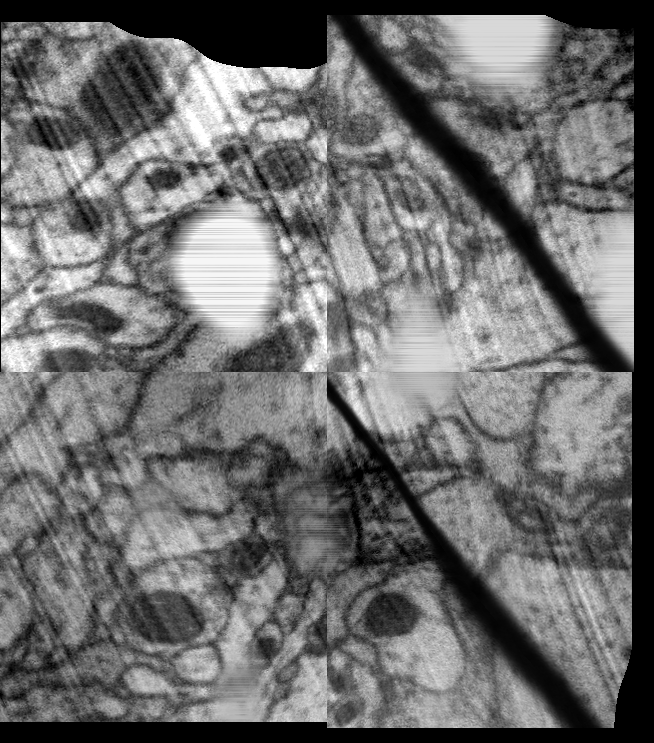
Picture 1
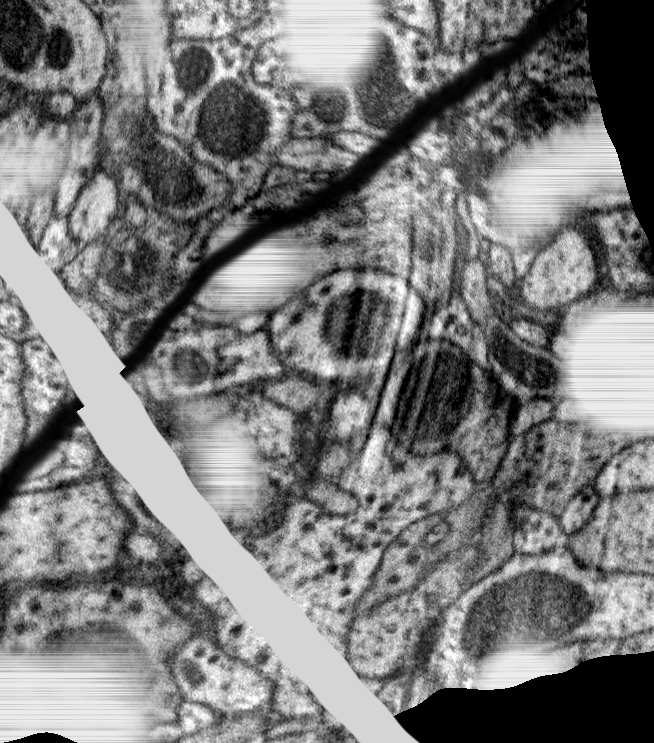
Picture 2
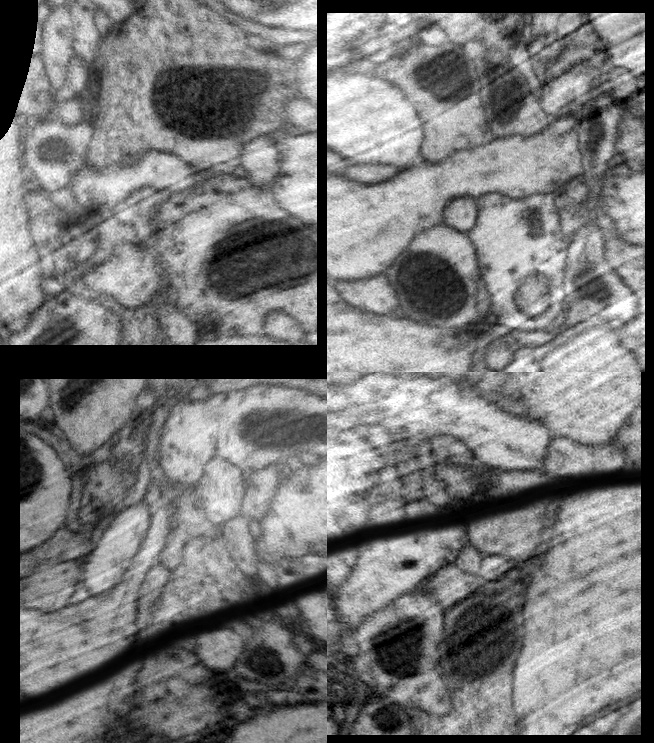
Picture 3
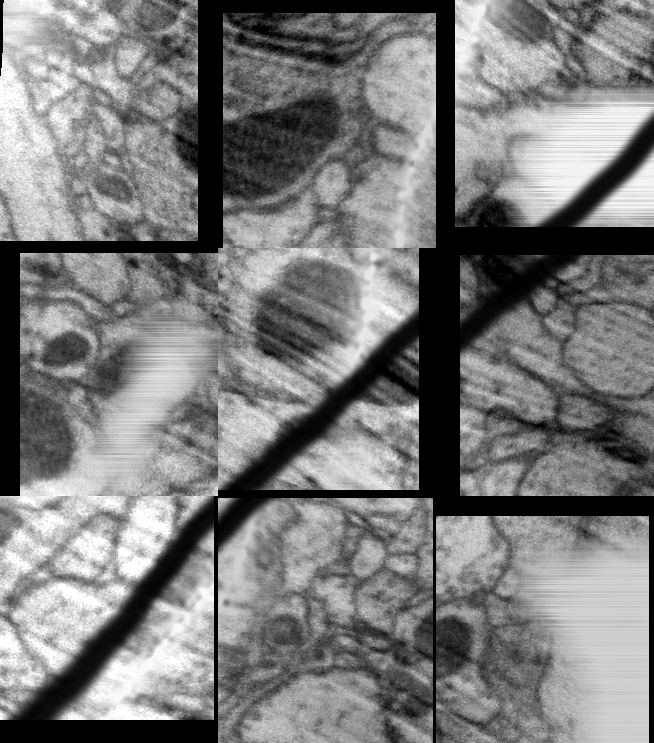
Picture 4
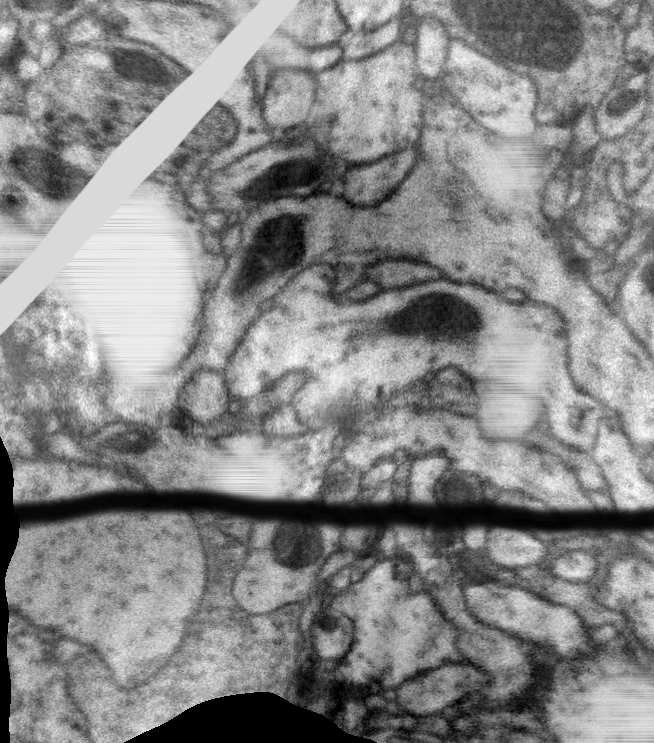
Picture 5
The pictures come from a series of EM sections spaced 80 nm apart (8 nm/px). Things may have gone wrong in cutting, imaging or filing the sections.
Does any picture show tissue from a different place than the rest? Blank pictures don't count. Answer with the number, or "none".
2

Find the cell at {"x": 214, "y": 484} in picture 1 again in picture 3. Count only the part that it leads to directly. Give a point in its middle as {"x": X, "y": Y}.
{"x": 221, "y": 489}

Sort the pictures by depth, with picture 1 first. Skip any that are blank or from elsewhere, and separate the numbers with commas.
1, 5, 4, 3

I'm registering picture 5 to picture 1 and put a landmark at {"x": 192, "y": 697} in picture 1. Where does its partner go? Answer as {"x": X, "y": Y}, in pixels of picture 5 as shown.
{"x": 527, "y": 581}

